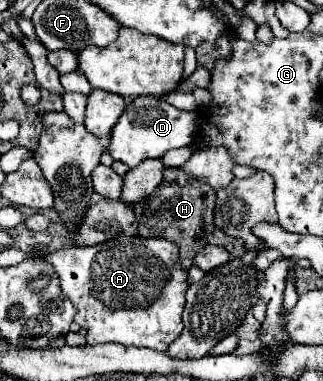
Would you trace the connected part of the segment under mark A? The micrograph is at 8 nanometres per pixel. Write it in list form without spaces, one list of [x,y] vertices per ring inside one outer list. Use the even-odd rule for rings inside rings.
[[[118,236],[112,240],[106,240],[102,244],[96,246],[72,246],[66,250],[54,250],[48,254],[48,262],[52,262],[52,266],[56,268],[58,276],[60,276],[60,286],[64,290],[64,294],[72,300],[72,304],[76,304],[78,314],[74,318],[74,322],[78,322],[84,330],[86,330],[86,342],[88,344],[106,344],[106,342],[118,342],[124,346],[138,346],[138,348],[168,348],[182,332],[182,310],[186,304],[186,290],[188,290],[188,270],[182,268],[180,264],[180,254],[178,254],[178,246],[170,240],[162,240],[162,238],[142,238],[142,236]]]

